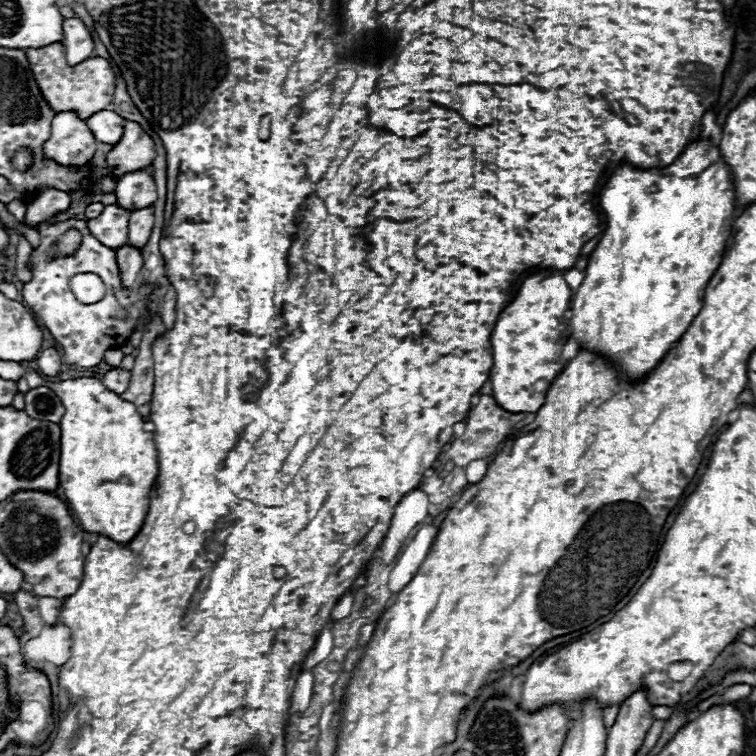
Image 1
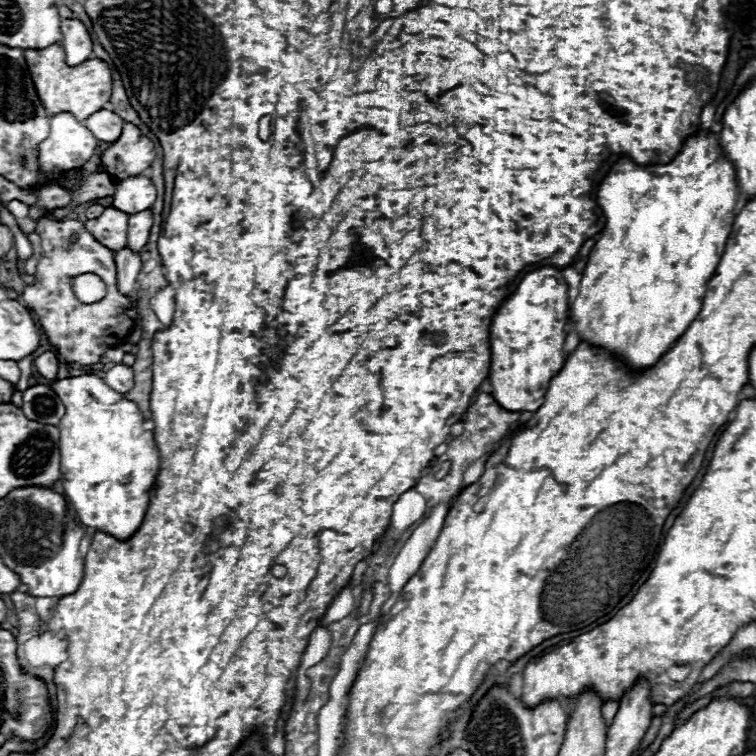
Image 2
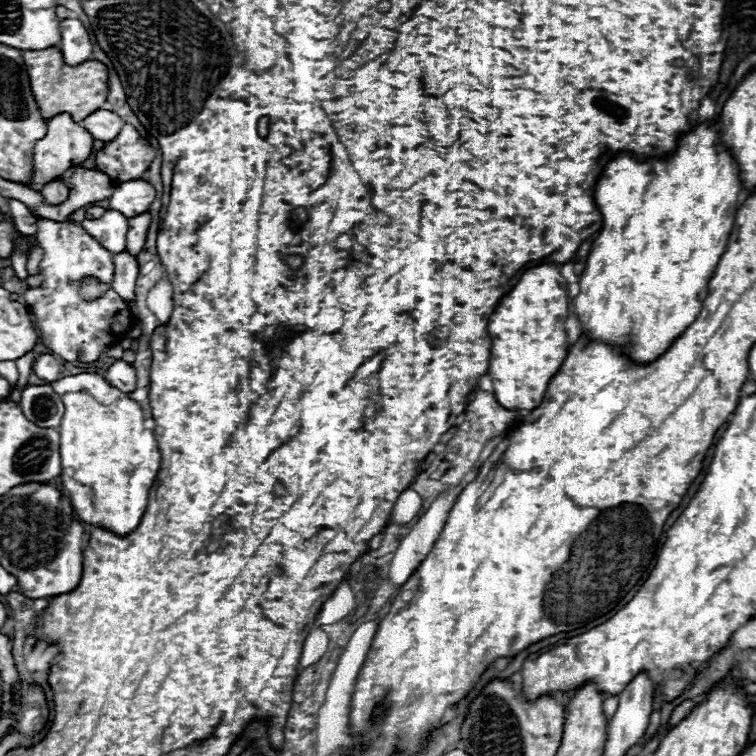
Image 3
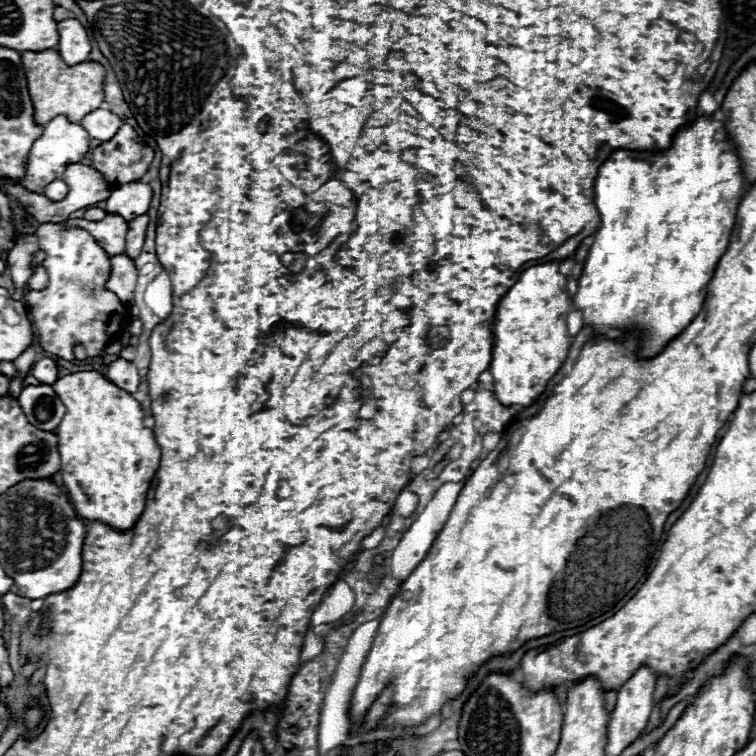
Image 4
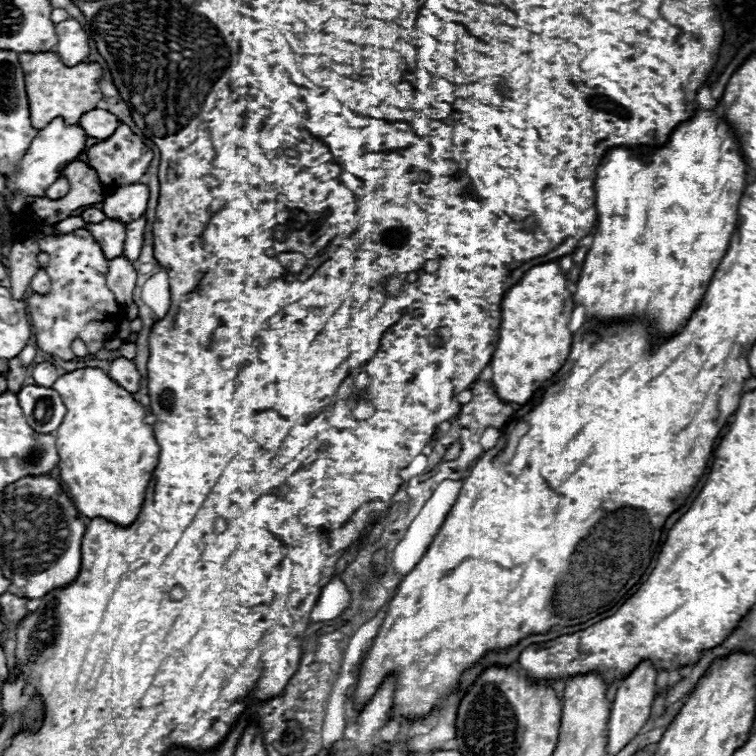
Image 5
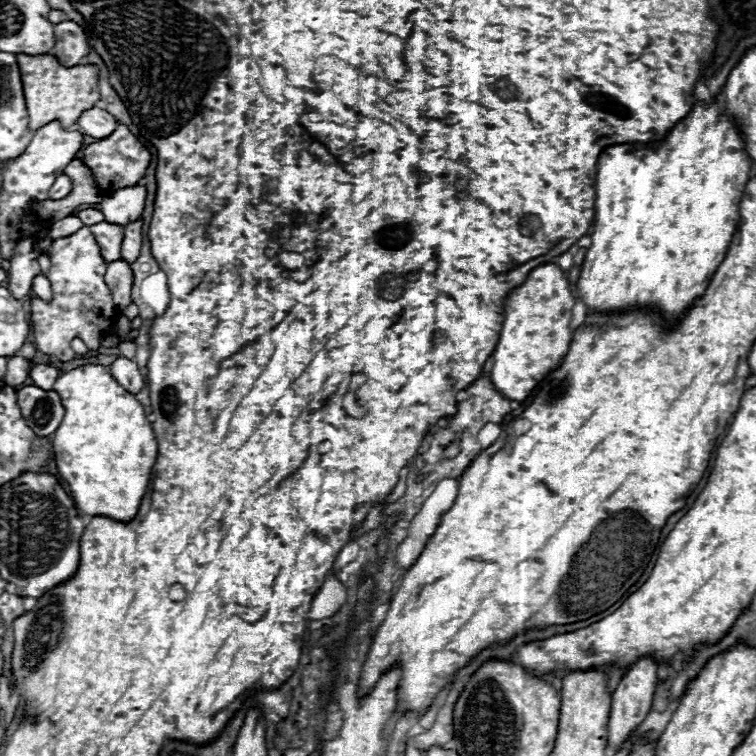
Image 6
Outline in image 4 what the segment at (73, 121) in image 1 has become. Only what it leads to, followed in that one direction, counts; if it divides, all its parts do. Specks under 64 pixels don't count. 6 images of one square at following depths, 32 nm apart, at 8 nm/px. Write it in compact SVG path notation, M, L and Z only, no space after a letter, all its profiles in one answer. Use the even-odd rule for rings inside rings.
M56 116L56 118L52 118L46 124L42 138L38 138L34 142L32 150L30 150L30 162L28 162L26 178L24 180L18 180L18 182L14 182L14 180L10 180L10 182L12 184L20 184L20 186L28 188L30 192L42 194L42 190L46 188L46 184L54 182L56 178L62 178L64 170L70 164L82 162L88 152L90 152L90 134L86 134L86 130L80 124L68 122L66 116Z

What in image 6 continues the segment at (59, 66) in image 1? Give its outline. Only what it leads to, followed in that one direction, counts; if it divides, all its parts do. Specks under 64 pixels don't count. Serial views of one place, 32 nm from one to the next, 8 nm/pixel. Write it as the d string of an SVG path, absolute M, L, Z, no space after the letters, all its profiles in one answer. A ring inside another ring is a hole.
M16 54L16 58L18 58L20 72L22 72L22 82L24 82L30 130L38 130L52 120L60 120L62 126L72 126L78 122L84 110L94 108L94 104L100 100L98 66L78 64L74 68L66 68L52 54L38 54L38 56Z

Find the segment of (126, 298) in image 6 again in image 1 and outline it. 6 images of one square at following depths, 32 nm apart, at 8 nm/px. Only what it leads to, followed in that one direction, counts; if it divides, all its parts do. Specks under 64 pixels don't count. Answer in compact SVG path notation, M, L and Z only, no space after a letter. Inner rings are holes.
M124 244L116 250L118 254L118 266L122 270L122 282L126 288L130 288L136 278L138 278L138 272L142 270L144 266L144 258L142 258L142 250L140 248L134 248L130 244Z

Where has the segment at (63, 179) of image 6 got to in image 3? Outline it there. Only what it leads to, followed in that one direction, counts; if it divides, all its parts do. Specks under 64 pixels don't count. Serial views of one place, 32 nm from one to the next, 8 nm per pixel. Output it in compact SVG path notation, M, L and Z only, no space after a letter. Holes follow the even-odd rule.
M54 180L54 182L46 184L46 186L40 190L40 194L42 194L42 198L46 200L46 204L56 206L56 204L62 204L62 202L66 202L66 200L68 200L70 190L68 190L68 186L66 186L64 182Z

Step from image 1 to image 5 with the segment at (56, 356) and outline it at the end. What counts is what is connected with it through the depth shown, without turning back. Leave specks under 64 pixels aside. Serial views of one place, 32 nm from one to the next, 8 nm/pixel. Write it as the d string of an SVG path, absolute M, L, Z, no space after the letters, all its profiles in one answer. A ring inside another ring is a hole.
M40 362L36 366L32 366L32 378L36 380L36 384L52 388L52 384L58 380L60 372L52 362Z

